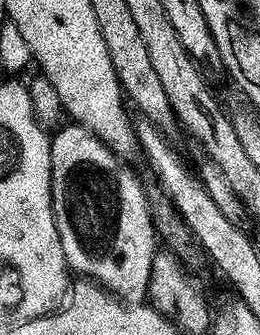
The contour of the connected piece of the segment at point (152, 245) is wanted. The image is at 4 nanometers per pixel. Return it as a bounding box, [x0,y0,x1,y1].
[51,124,158,303]

